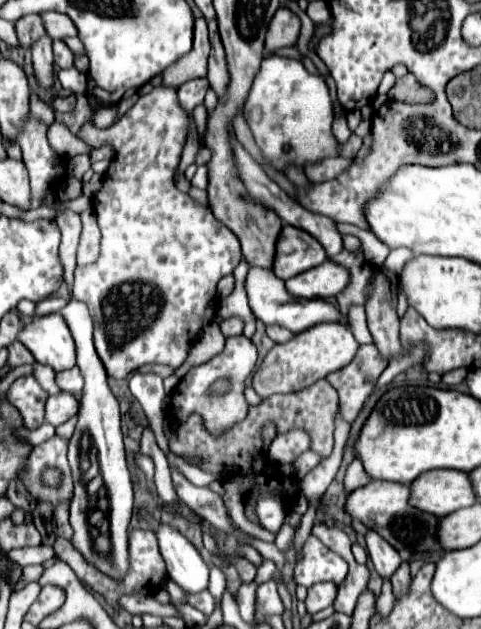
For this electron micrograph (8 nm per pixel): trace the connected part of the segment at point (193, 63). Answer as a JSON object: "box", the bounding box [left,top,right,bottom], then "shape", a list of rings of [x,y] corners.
{"box":[163,19,211,87],"shape":[[[205,19],[195,21],[195,37],[193,37],[193,49],[179,57],[173,67],[167,67],[163,75],[163,85],[173,85],[179,87],[195,77],[205,77],[207,75],[207,57],[211,51],[209,43],[209,33],[207,33],[207,23]]]}

